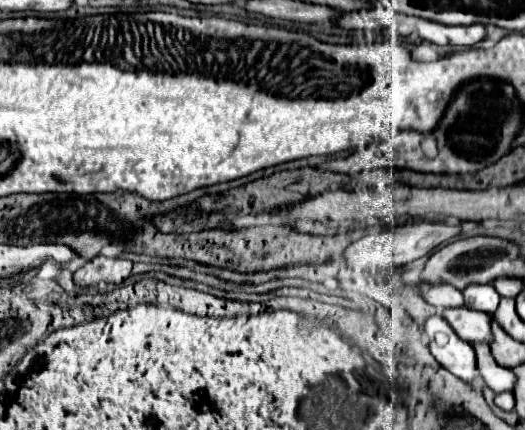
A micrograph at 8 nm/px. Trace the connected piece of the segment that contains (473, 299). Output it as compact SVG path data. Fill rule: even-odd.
M469 284L463 290L463 300L467 308L493 314L499 306L501 296L495 292L493 284Z

